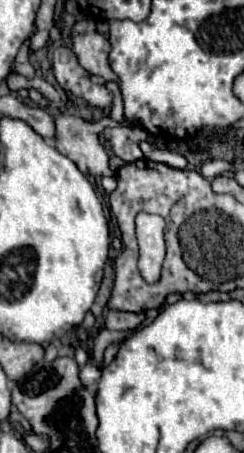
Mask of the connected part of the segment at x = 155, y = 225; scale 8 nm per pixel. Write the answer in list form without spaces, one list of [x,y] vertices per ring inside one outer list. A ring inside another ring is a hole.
[[[138,213],[136,237],[140,245],[140,275],[146,283],[154,285],[160,279],[164,263],[164,219],[154,213]]]

